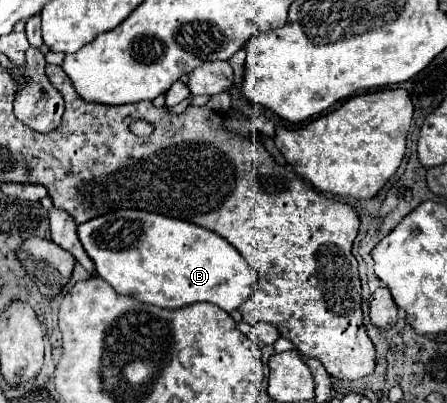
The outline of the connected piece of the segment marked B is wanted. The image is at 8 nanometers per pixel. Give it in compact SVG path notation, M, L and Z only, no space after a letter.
M138 209L112 211L78 225L78 237L88 257L94 261L98 275L106 283L110 283L116 293L134 297L142 303L162 309L180 309L198 301L206 301L232 313L252 295L256 287L254 271L248 267L246 259L242 259L242 255L230 243L226 243L226 239L214 235L214 231L210 229L192 225L188 221L162 217L158 213L146 213Z

